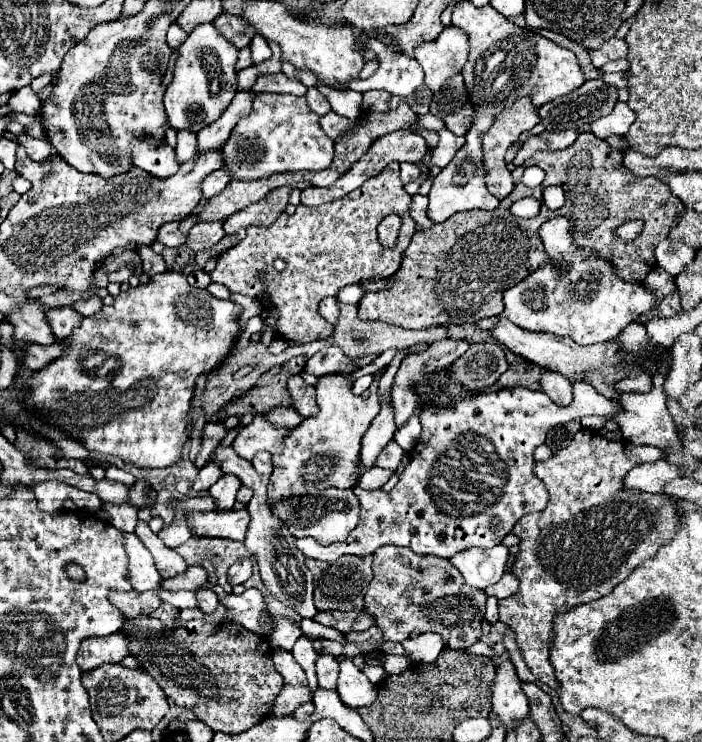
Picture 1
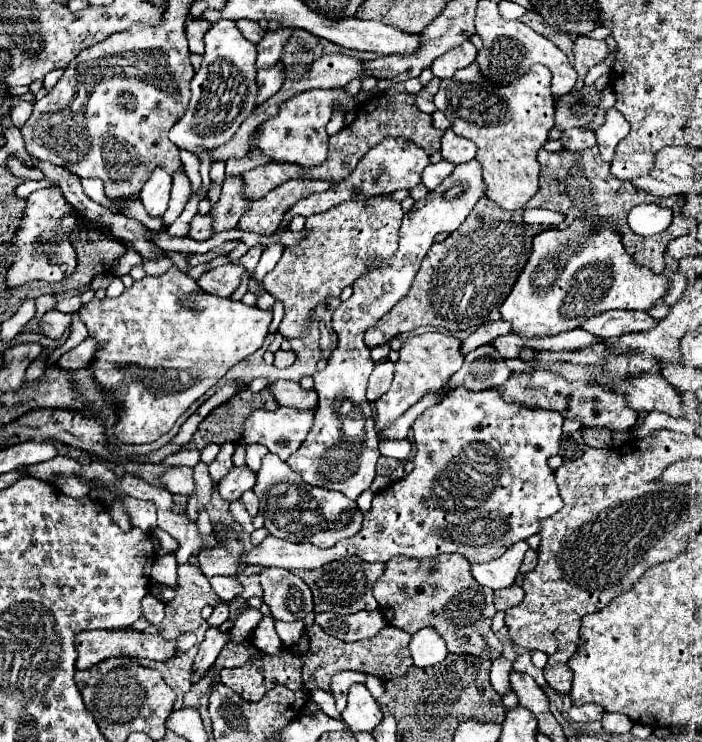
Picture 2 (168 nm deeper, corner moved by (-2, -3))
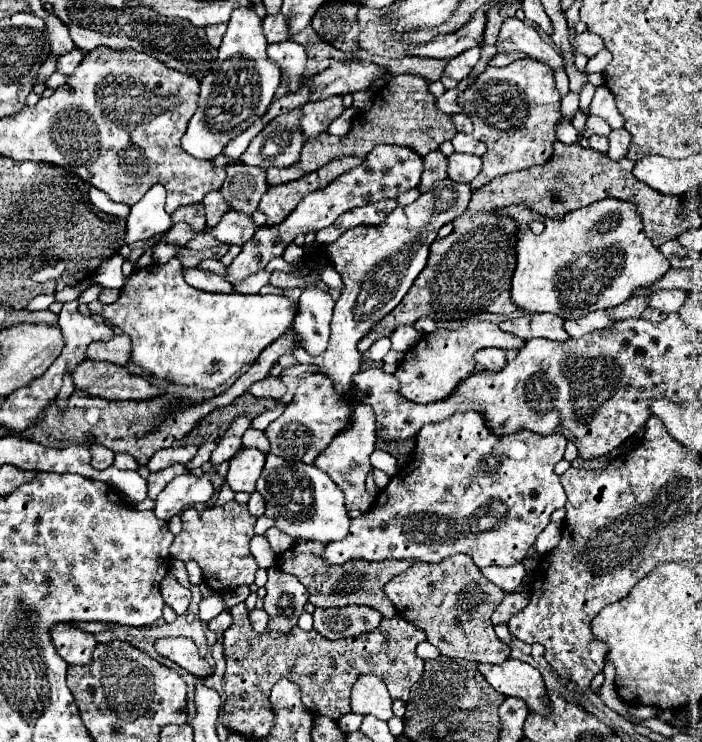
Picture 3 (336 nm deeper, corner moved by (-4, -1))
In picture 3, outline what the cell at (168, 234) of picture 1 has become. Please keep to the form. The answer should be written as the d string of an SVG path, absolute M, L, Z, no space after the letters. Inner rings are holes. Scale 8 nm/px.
M229 210L221 222L217 226L213 226L211 234L219 240L219 242L225 242L225 244L239 244L243 246L245 242L249 242L253 238L253 234L257 232L259 224L255 224L251 220L251 216L243 214L243 212L235 212L235 210Z

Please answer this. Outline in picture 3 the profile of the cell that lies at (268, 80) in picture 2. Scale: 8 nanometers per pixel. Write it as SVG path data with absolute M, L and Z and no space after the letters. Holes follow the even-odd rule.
M293 40L269 44L267 54L269 54L271 60L275 60L275 64L279 64L281 70L287 74L289 86L299 80L299 76L301 76L303 70L305 70L305 62L307 62L307 54L305 54L305 48L303 48L301 44L295 44Z

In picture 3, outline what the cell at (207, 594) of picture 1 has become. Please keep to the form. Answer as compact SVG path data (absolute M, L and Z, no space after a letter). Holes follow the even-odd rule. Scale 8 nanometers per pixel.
M225 610L225 612L221 612L219 616L215 616L213 620L209 620L209 630L211 632L215 632L217 636L223 636L223 632L231 626L231 622L233 622L233 618L231 618L231 614L229 614L229 610Z

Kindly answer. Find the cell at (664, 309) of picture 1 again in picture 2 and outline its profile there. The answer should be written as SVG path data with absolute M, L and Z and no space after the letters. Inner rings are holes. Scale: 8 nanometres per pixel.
M609 310L605 314L599 314L597 318L589 318L581 324L583 330L597 334L601 338L615 338L621 334L631 332L643 332L657 326L657 318L649 316L647 312L633 312L633 310Z

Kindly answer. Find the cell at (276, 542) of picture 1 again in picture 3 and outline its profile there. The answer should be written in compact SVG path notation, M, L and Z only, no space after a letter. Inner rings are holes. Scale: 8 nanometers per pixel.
M269 568L267 572L267 596L263 598L263 608L269 616L267 626L269 630L287 634L303 614L303 606L307 602L307 588L299 580L295 580L295 576L289 576L277 568Z

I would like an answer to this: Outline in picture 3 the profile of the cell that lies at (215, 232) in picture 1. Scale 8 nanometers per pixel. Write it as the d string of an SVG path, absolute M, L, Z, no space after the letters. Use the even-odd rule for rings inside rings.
M229 164L227 180L221 188L221 194L233 210L247 212L249 216L257 210L261 196L267 192L269 184L263 168L247 164Z

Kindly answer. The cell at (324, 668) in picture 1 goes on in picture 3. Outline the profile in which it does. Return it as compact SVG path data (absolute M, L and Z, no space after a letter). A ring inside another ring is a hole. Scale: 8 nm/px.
M359 676L351 692L351 710L355 714L371 714L379 720L389 720L393 716L391 696L387 686L377 676Z

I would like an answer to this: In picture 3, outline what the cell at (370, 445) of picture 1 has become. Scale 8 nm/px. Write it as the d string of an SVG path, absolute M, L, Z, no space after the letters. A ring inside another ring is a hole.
M469 322L457 330L437 330L433 334L427 334L421 338L421 342L409 350L399 364L395 378L401 382L401 394L407 400L413 400L417 404L429 404L435 400L441 400L449 396L457 384L467 378L473 368L475 360L473 354L481 348L501 348L501 350L511 350L511 348L521 348L525 342L519 340L517 336L511 336L509 332L503 332L497 328L493 322Z

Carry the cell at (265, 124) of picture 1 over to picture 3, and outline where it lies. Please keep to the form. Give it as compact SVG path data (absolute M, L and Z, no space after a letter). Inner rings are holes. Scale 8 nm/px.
M331 96L327 100L321 100L319 104L307 102L303 106L303 120L301 120L305 138L323 134L327 130L327 126L337 116L341 116L343 110L345 110L345 106L343 106L343 98L341 96Z

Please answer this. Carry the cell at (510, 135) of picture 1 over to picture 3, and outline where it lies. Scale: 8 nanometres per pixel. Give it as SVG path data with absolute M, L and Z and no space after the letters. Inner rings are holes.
M515 60L505 68L487 66L487 70L459 96L459 102L465 108L465 114L473 120L473 126L475 126L473 136L487 144L487 152L481 156L483 168L479 176L471 182L471 190L481 188L483 184L491 182L501 174L527 170L531 166L547 164L551 160L553 144L557 142L557 124L561 120L561 112L559 112L561 96L555 88L551 66L541 64L537 60Z

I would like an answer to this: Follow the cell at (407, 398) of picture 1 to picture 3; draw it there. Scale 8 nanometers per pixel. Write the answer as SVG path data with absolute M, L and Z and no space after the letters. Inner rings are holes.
M525 314L515 320L505 320L499 324L501 330L519 336L521 340L531 338L549 338L549 340L567 340L567 332L563 332L563 320L555 314Z

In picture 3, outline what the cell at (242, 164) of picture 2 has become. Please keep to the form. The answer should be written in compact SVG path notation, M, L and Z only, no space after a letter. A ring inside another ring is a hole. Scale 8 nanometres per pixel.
M301 108L271 120L241 154L241 160L259 168L285 168L299 160L305 136L301 130Z

